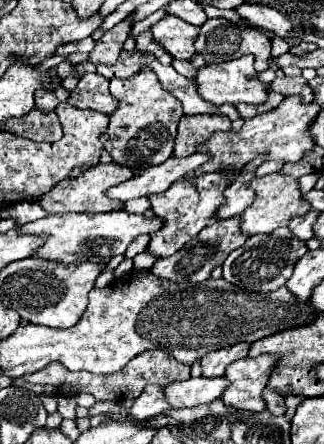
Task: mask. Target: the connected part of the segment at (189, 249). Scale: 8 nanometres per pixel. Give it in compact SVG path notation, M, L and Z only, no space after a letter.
M229 217L229 219L217 219L213 225L205 227L195 239L185 243L183 249L179 249L175 255L159 259L151 269L161 275L163 279L173 281L205 281L211 277L211 271L227 259L227 255L241 247L247 241L245 233L241 233L241 217Z

